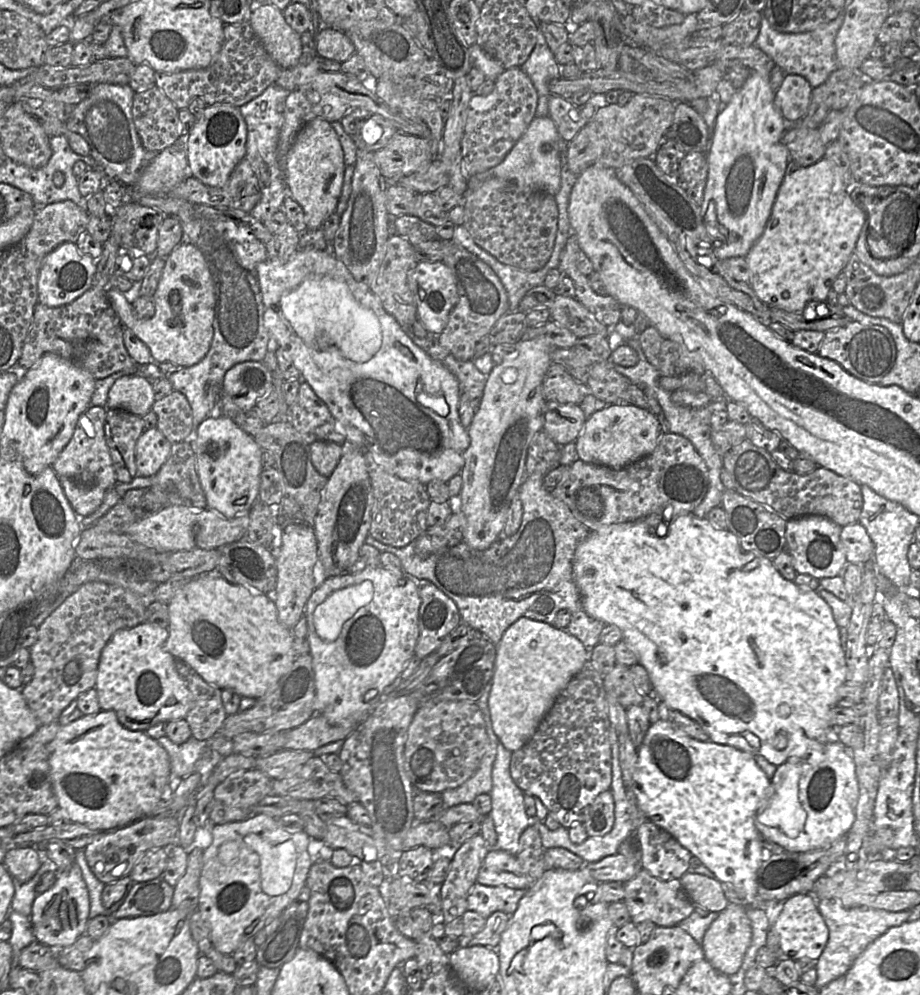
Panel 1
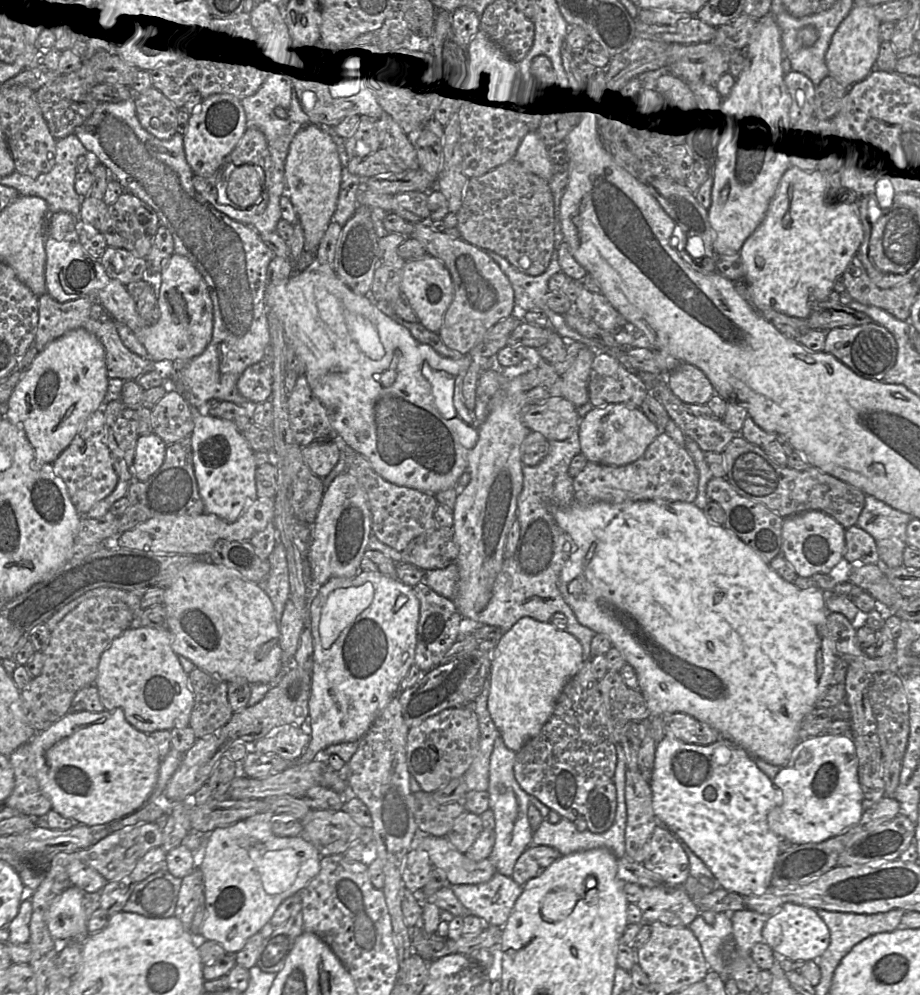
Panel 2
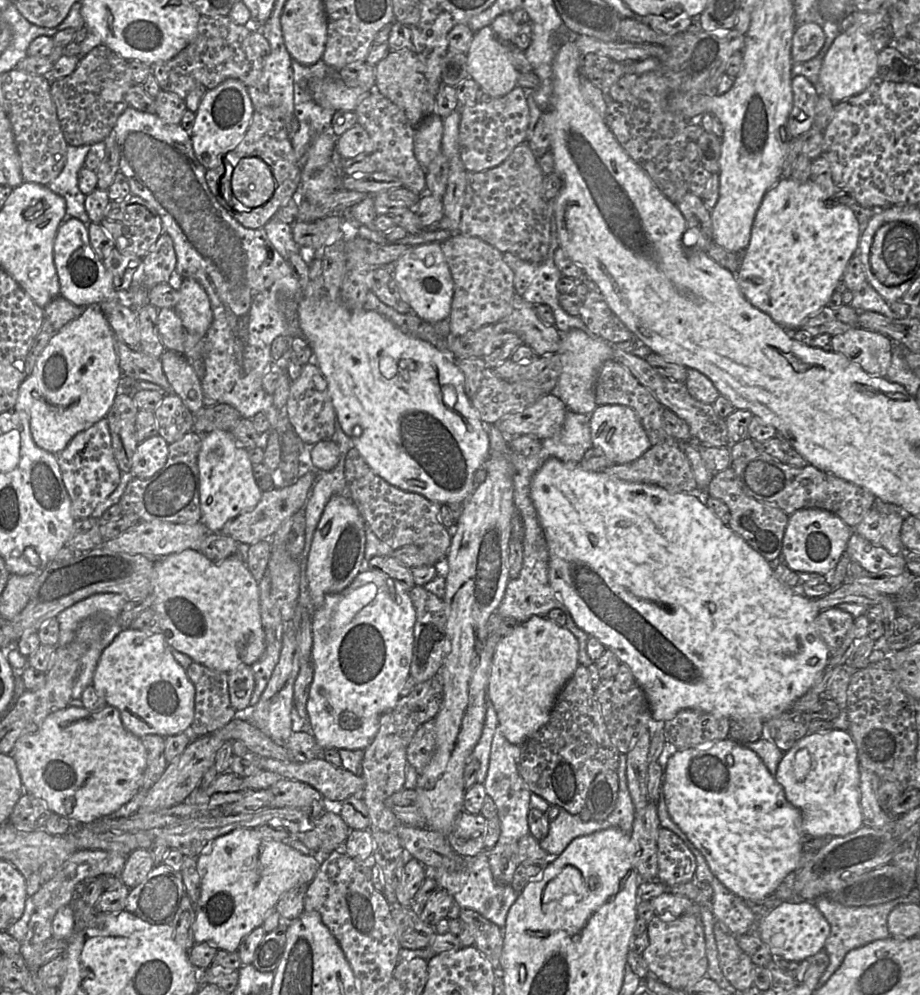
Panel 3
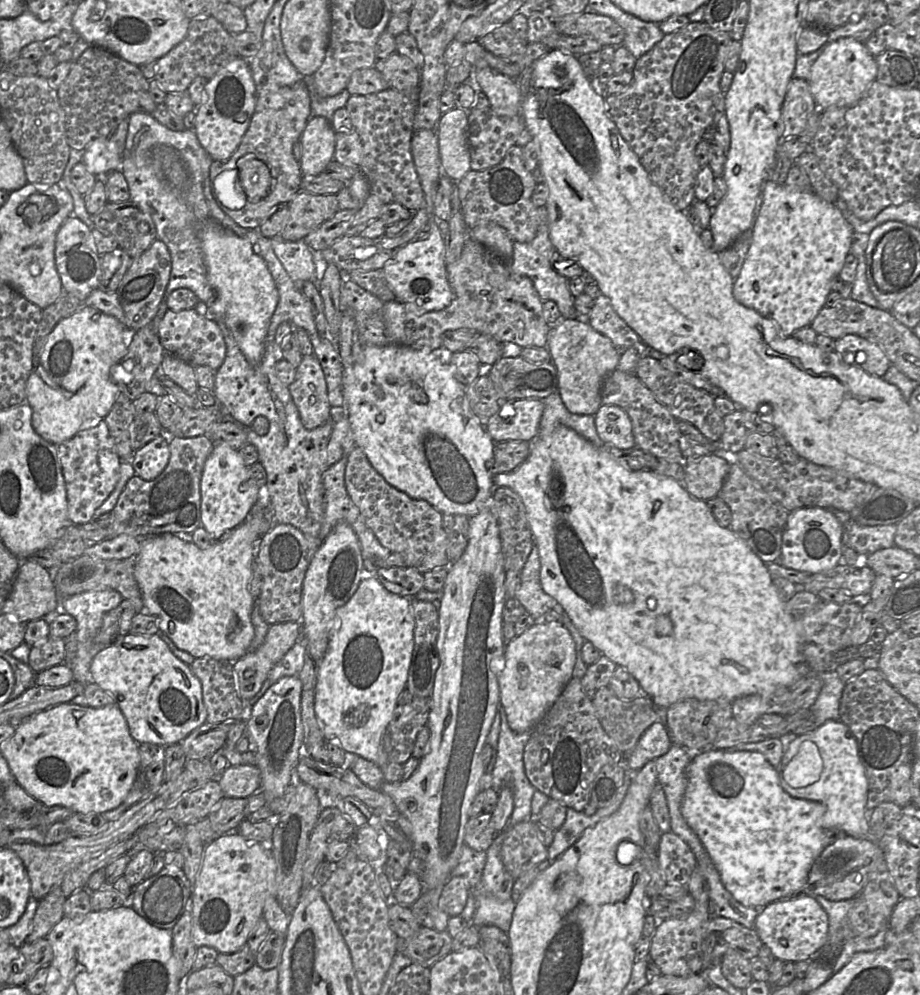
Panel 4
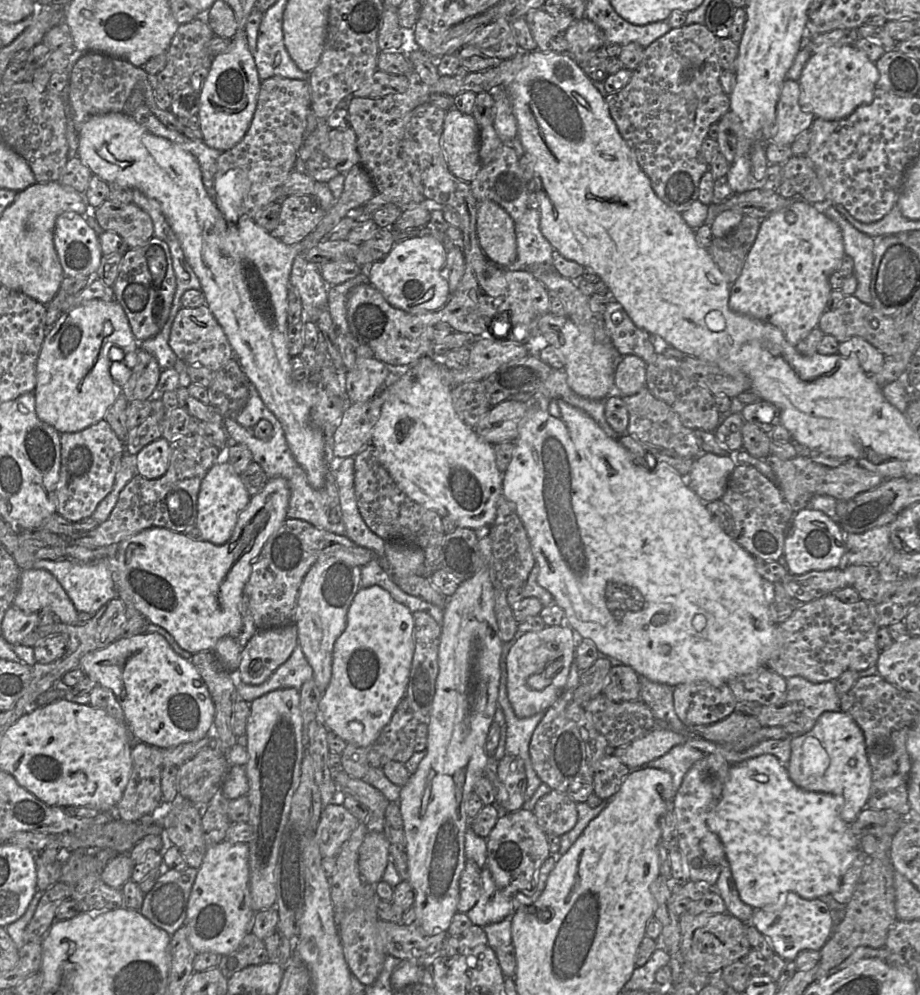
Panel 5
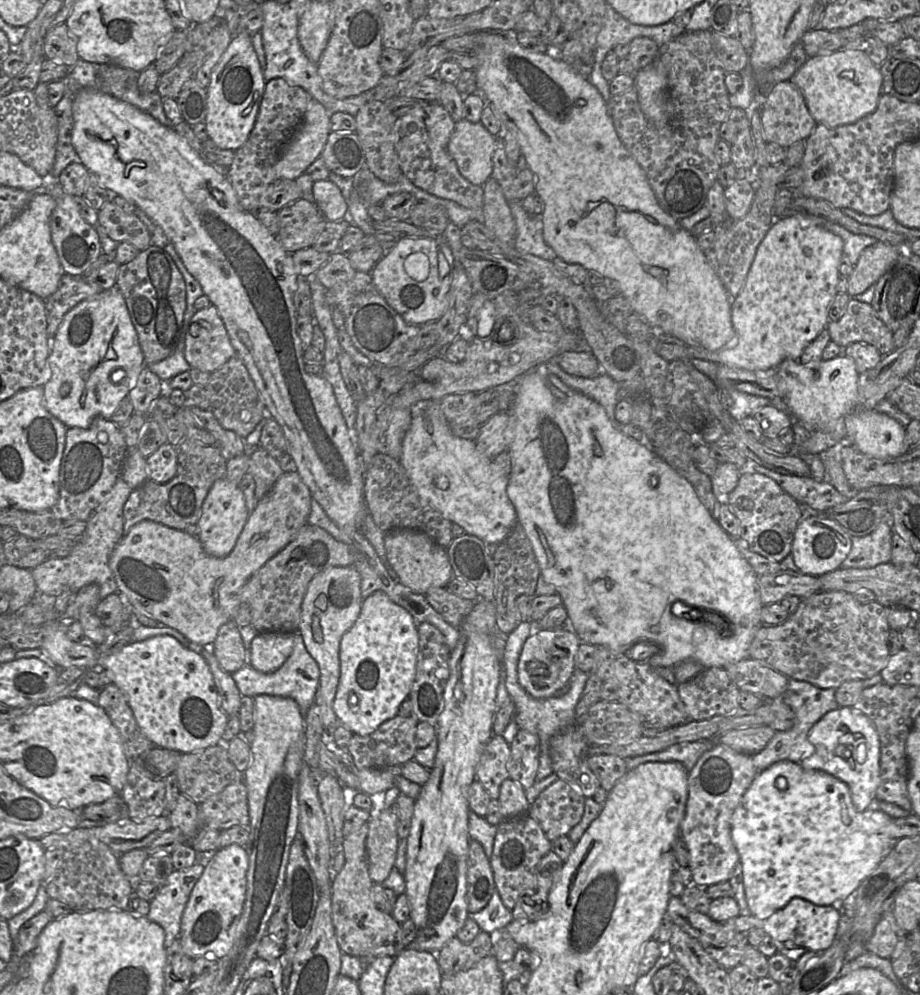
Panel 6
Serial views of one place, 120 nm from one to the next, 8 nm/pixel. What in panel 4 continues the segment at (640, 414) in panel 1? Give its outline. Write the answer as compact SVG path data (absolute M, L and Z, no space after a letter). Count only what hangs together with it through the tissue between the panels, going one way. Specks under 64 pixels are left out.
M602 404L594 417L602 441L622 450L636 446L631 420L621 407Z

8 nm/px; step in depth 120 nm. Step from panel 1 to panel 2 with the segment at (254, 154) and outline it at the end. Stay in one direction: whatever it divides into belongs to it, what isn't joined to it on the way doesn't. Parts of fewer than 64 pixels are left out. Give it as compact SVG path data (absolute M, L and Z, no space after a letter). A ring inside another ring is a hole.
M278 63L275 66L267 76L262 87L254 95L248 96L240 101L246 113L248 128L256 128L264 134L270 153L269 162L265 163L263 168L265 188L268 189L268 204L263 214L253 223L253 228L258 233L276 232L277 223L282 219L280 198L286 188L285 162L290 144L300 129L311 124L310 117L301 103L295 79L289 68L283 63ZM276 107L286 109L287 117L278 117L275 113Z

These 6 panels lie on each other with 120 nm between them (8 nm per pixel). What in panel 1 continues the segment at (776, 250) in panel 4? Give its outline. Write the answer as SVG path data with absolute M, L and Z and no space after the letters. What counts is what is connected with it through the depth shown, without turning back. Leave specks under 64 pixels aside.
M820 159L813 165L800 166L793 160L790 160L785 171L783 181L779 187L775 202L772 207L770 217L761 237L751 247L745 256L746 262L750 268L750 286L759 300L765 303L770 309L781 309L787 312L802 312L809 303L824 302L827 299L829 290L838 274L843 271L850 256L855 251L855 246L859 238L861 229L865 222L865 213L851 199L842 182L842 173L840 168L831 160Z

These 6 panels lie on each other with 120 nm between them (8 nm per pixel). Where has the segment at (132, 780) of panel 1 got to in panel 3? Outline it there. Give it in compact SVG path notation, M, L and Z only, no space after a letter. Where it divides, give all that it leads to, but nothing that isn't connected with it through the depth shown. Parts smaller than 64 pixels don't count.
M106 705L100 711L67 706L48 715L40 728L21 736L9 754L16 762L23 793L44 801L53 813L89 824L109 815L128 803L142 787L147 766L147 751L140 737L128 731L118 708Z

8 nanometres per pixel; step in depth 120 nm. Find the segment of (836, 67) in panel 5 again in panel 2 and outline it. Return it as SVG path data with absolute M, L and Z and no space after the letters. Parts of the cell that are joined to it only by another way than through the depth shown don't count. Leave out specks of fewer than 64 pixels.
M854 5L834 33L825 55L828 75L848 89L864 80L874 69L881 43L879 40L881 22L876 18L874 11L875 7L872 6Z

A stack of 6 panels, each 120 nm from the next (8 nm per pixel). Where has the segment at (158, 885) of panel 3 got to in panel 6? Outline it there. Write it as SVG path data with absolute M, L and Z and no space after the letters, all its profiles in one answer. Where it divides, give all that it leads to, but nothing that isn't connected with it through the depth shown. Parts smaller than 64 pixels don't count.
M199 863L187 869L174 870L166 882L159 886L156 896L149 901L150 909L146 917L164 929L165 948L180 937L183 911L203 871L204 866Z

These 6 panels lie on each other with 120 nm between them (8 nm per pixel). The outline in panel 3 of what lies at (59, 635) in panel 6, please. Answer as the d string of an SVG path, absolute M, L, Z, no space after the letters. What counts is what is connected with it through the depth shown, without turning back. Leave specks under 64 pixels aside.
M123 629L101 653L92 684L107 705L118 708L124 727L140 738L148 734L167 737L190 731L196 689L174 658L163 633Z

